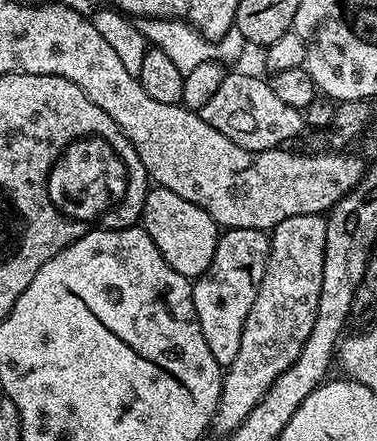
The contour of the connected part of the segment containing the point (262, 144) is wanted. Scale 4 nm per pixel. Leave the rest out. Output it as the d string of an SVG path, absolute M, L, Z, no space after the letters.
M226 74L223 85L215 89L207 105L200 109L200 117L207 121L219 133L231 137L235 145L243 145L243 149L252 151L272 151L280 148L288 139L293 139L303 128L303 115L298 108L283 105L279 97L275 97L272 86L253 75Z

